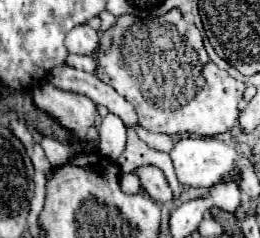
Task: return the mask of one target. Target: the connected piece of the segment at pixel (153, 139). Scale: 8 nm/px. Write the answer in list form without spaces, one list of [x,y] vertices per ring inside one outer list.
[[[135,125],[135,131],[137,131],[137,137],[139,137],[143,143],[147,143],[149,147],[153,147],[153,149],[157,149],[157,151],[165,151],[165,153],[169,153],[169,151],[173,149],[173,145],[175,145],[175,141],[173,141],[171,135],[149,133],[149,131],[143,129],[141,125]]]

